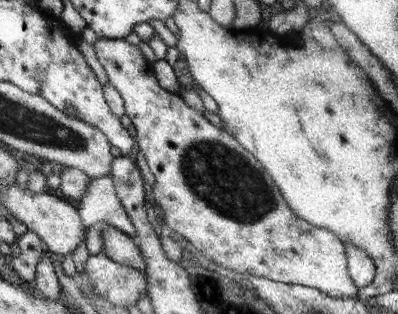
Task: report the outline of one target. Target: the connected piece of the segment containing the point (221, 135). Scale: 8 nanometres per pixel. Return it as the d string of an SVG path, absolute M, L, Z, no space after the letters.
M102 37L93 46L108 74L109 84L122 95L125 114L136 130L138 148L156 177L156 183L149 188L149 198L154 206L162 208L167 232L186 244L205 263L212 264L220 271L232 270L266 277L274 282L304 285L332 298L356 297L359 288L348 272L344 243L332 231L316 227L296 215L252 153L226 129L213 126L203 114L192 110L180 94L161 88L152 64L146 61L138 47L124 39Z

